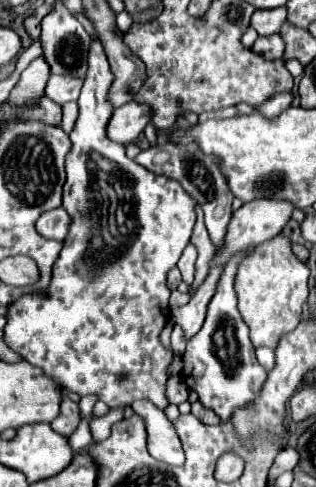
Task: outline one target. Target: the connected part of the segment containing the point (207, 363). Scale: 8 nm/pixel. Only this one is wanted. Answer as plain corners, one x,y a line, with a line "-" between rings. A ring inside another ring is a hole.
253,248
237,252
223,266
221,278
217,282
217,290
207,306
205,324
199,330
199,334
191,338
191,342
187,342
187,350
183,354
183,362
185,362
185,368
181,372
183,380
191,390
199,394
199,400
203,402
203,406
215,410
221,416
221,420
227,420
237,406
245,406
247,402
251,402
251,398
259,394
267,378
265,368
259,366
255,358
255,348
249,340
247,324
243,322
237,310
237,294
233,288
237,266
247,254
251,254
251,250

